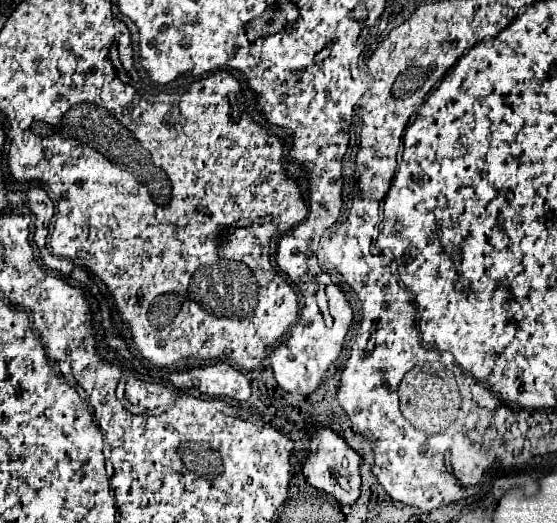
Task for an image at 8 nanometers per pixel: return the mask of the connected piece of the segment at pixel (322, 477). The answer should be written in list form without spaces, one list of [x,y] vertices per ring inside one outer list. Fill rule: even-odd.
[[[308,427],[308,431],[312,431],[310,447],[308,457],[302,465],[302,473],[306,475],[312,487],[334,495],[344,505],[352,505],[360,497],[360,455],[328,427]]]

